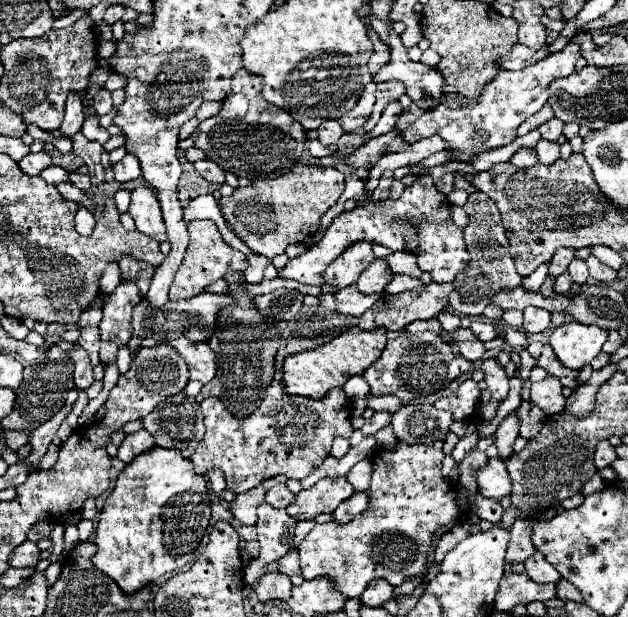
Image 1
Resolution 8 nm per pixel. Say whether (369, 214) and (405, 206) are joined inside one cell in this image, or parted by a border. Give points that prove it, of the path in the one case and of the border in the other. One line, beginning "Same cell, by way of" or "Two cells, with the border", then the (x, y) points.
Same cell, by way of (386, 211)

